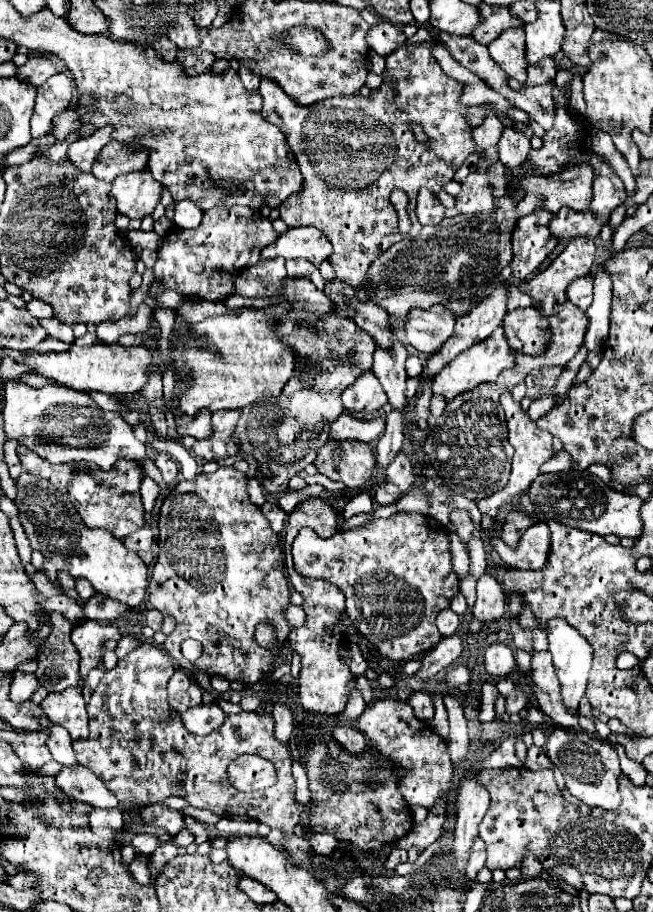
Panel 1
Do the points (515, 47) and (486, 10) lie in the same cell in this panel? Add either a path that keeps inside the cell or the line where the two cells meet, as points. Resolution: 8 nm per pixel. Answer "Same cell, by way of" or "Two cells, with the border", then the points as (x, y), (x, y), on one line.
Two cells, with the border (487, 46), (489, 45), (489, 43), (493, 42), (493, 39), (496, 39), (499, 35), (501, 35), (503, 31), (512, 28), (523, 28)

